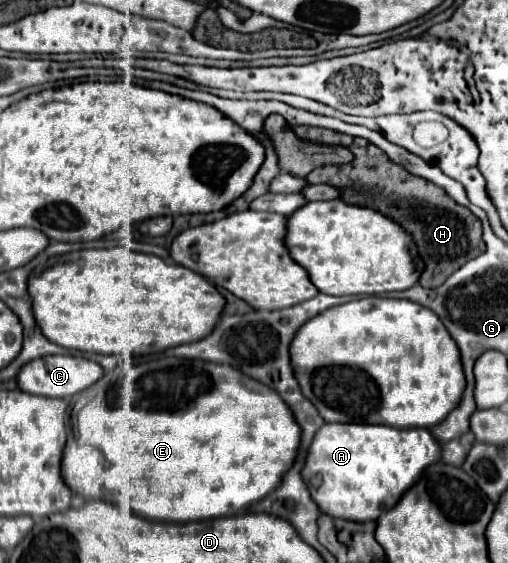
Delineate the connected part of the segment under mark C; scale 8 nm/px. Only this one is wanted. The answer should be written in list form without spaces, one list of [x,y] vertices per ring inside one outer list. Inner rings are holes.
[[[43,356],[43,358],[33,360],[31,364],[25,364],[25,368],[21,368],[21,372],[17,376],[17,382],[23,392],[69,400],[77,392],[93,386],[97,380],[101,380],[101,376],[103,376],[103,368],[97,362],[91,362],[87,358],[81,358],[81,356]]]

